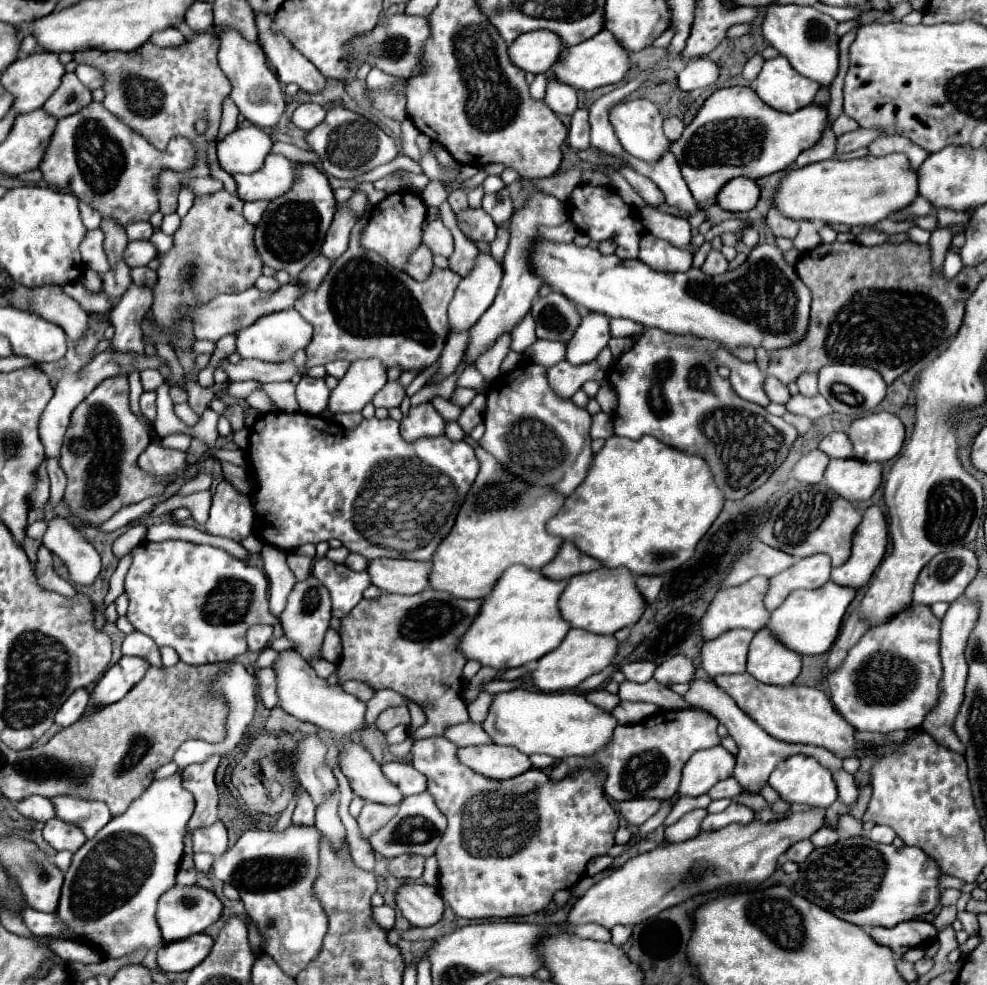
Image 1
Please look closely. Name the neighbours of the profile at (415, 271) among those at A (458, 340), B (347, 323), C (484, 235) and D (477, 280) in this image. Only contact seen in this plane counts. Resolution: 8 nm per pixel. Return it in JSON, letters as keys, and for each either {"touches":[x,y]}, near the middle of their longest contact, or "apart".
{"A":"apart","B":{"touches":[417,279]},"C":"apart","D":"apart"}

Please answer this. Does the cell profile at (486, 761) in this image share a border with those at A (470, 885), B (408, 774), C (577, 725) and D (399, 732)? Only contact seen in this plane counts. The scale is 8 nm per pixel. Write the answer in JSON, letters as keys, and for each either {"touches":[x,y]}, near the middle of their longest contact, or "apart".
{"A":{"touches":[485,775]},"B":"apart","C":{"touches":[514,747]},"D":"apart"}

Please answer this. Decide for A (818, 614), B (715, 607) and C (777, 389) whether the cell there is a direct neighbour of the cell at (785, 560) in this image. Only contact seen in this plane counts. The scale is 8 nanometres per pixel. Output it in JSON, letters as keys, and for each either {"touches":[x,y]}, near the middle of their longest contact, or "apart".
{"A":"apart","B":{"touches":[744,582]},"C":"apart"}

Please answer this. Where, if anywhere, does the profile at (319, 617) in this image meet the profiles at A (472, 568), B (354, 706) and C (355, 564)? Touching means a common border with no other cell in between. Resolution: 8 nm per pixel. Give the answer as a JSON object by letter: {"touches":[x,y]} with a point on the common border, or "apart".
{"A":"apart","B":{"touches":[300,655]},"C":"apart"}

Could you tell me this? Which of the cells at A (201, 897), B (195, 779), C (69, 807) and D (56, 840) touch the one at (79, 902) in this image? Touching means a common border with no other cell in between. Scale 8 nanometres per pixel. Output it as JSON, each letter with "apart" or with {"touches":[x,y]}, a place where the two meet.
{"A":{"touches":[156,910]},"B":{"touches":[192,812]},"C":{"touches":[100,829]},"D":{"touches":[80,846]}}

